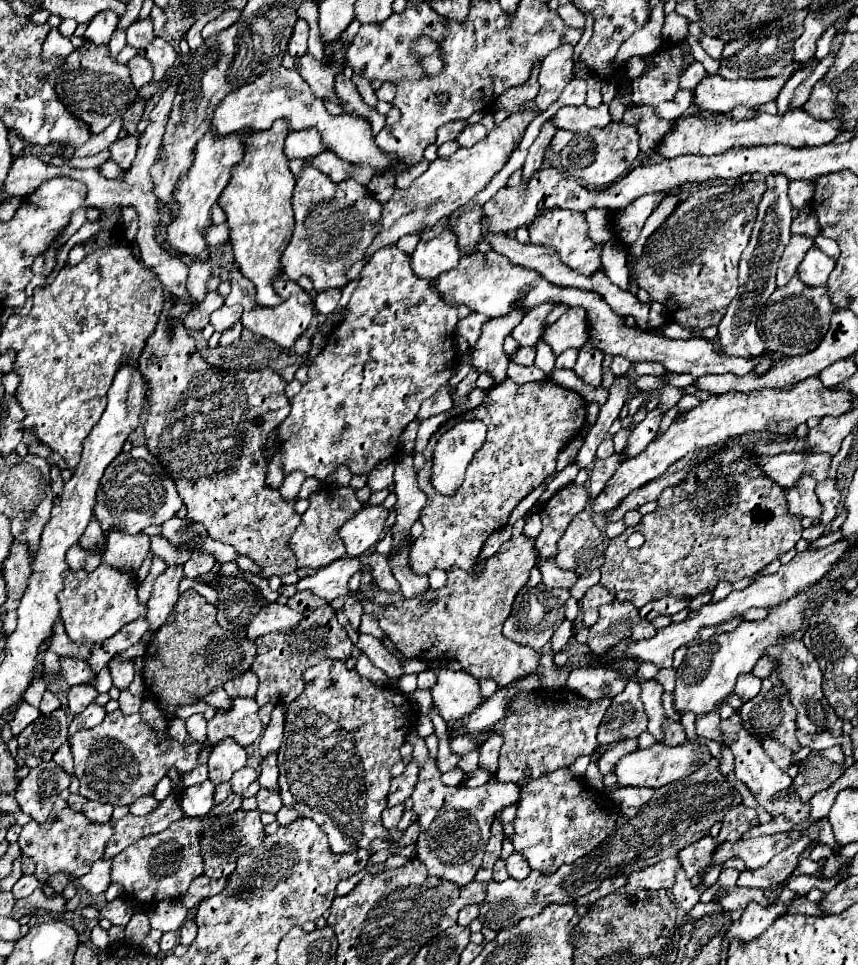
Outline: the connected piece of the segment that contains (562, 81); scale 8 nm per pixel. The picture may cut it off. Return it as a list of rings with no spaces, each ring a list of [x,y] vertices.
[[[562,45],[554,49],[548,57],[544,57],[538,75],[540,83],[540,91],[536,95],[538,111],[544,111],[550,103],[554,103],[560,97],[566,83],[574,77],[572,53],[574,53],[572,45]]]

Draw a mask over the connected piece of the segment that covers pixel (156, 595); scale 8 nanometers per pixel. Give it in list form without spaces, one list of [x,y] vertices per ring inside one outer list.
[[[168,566],[153,585],[150,599],[147,603],[149,628],[156,630],[166,621],[178,597],[180,579],[183,579],[183,566]]]

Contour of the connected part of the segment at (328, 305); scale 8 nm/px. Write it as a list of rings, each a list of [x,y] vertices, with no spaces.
[[[326,289],[326,291],[316,293],[314,305],[316,305],[318,313],[326,315],[326,313],[332,313],[338,307],[338,299],[340,299],[340,289]]]

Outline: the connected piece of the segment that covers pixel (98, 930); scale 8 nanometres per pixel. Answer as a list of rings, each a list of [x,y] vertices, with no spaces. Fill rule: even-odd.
[[[96,925],[96,927],[90,931],[90,941],[92,941],[94,947],[106,949],[106,947],[108,947],[108,933],[106,933],[102,927]]]

